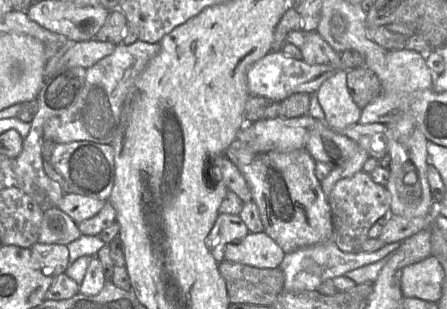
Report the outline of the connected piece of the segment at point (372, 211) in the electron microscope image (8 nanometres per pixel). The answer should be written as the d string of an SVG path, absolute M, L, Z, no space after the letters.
M363 171L337 181L327 199L332 212L333 241L343 252L360 252L362 244L369 239L370 228L390 213L390 193L385 186L375 183L370 174Z

